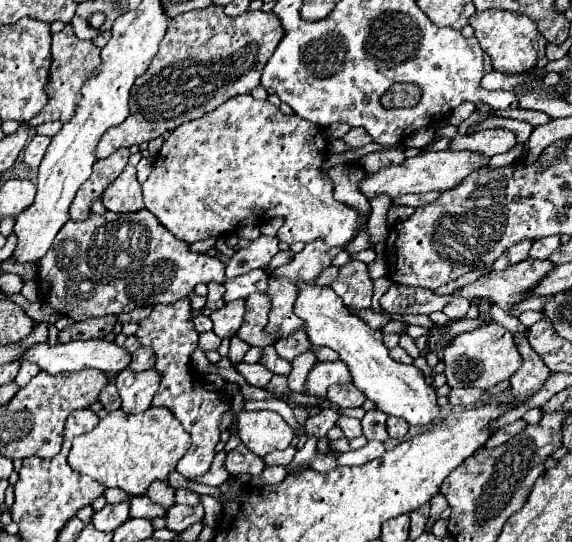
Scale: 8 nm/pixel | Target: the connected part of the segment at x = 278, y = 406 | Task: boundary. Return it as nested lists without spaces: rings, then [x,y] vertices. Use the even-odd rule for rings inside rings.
[[[279,399],[263,401],[249,400],[249,411],[264,409],[279,413],[283,417],[285,422],[294,430],[294,433],[297,434],[299,425],[293,415],[293,410],[285,401]]]

